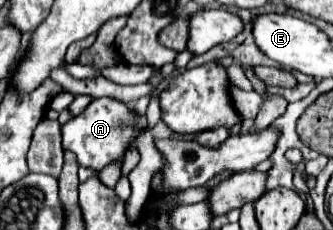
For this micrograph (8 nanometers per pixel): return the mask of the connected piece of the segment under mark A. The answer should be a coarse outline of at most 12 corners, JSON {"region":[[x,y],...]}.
{"region":[[93,99],[61,127],[81,167],[101,171],[135,139],[125,103]]}

